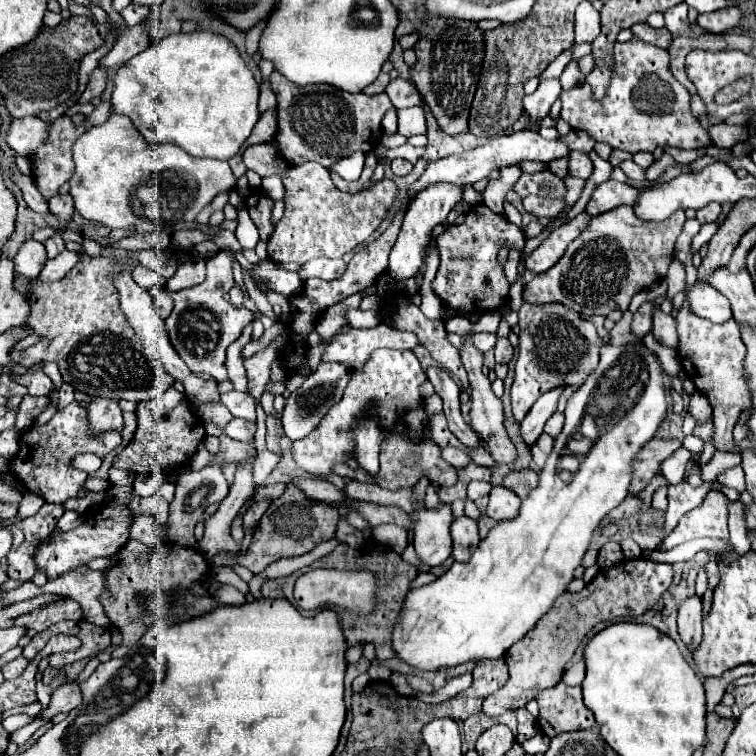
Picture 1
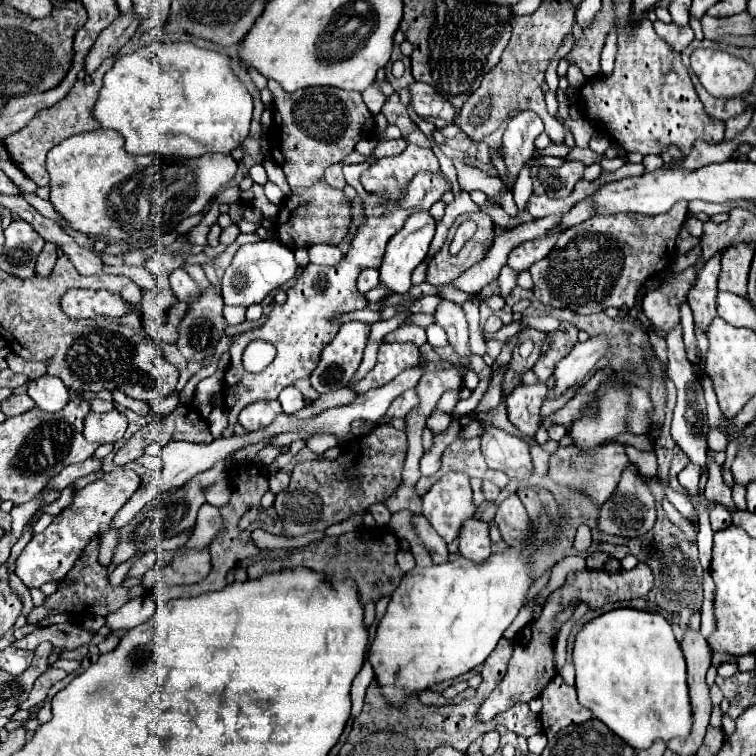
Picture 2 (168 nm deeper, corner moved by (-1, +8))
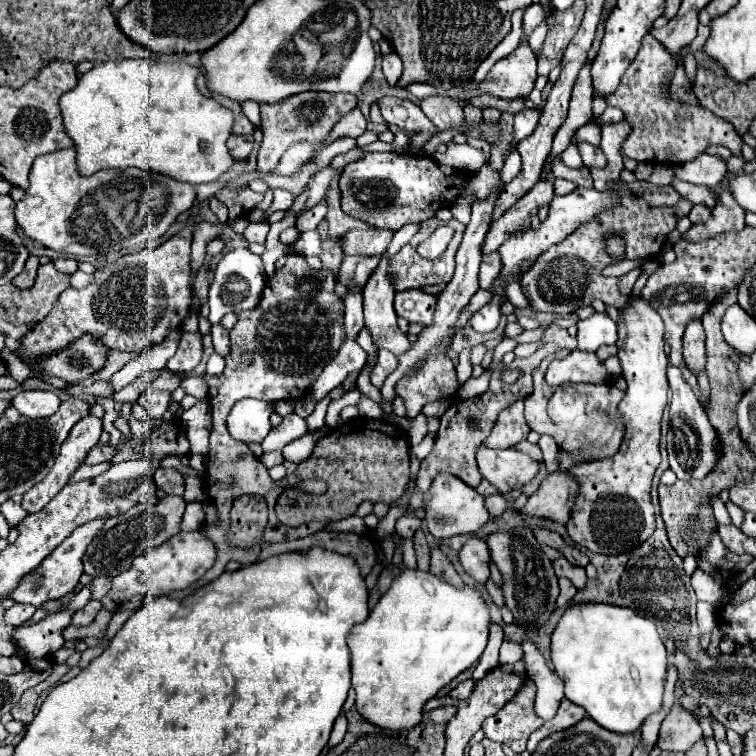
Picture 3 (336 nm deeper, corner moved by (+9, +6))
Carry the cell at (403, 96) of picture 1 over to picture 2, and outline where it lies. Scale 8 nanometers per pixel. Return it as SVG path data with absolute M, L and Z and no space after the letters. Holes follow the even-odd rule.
M414 82L410 86L410 92L412 92L412 106L414 106L414 112L418 116L422 116L422 118L444 118L448 122L454 120L456 108L446 98L442 98L432 86Z

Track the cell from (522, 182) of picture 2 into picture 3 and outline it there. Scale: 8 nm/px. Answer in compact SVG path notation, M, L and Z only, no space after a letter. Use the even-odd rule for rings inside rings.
M587 123L586 125L579 128L573 138L571 143L577 145L578 142L589 142L594 146L599 146L601 141L601 127L595 126L597 124Z

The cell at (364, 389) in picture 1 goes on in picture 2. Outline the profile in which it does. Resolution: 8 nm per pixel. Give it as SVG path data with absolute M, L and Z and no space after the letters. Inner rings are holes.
M384 342L378 350L378 362L376 366L362 378L358 384L354 384L356 392L366 392L366 388L376 388L378 382L390 382L394 376L398 376L404 368L416 366L420 362L420 352L412 344L400 344L400 342Z

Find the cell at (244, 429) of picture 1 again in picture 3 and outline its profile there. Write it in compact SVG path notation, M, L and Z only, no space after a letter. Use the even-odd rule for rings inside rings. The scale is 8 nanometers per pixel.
M244 398L228 414L228 432L242 442L262 442L270 432L270 414L273 404Z

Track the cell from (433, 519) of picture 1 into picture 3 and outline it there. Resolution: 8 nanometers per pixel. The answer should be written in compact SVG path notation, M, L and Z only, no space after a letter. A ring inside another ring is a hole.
M444 474L434 478L434 484L430 490L424 494L424 510L426 510L426 526L428 532L436 540L446 540L456 534L472 534L476 532L486 520L488 520L488 510L484 508L484 498L474 492L468 484L462 484L456 476Z

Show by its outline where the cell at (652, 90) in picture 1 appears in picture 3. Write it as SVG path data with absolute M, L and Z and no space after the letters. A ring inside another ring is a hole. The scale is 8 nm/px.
M646 34L642 38L640 52L624 72L616 92L606 96L608 106L618 106L624 112L624 120L632 128L622 144L622 156L628 156L638 162L676 166L694 160L710 144L726 146L736 156L740 156L742 138L738 136L738 132L730 122L722 120L720 116L712 114L702 106L692 106L672 98L668 76L672 76L674 70L676 70L674 56L666 52L666 48L652 34Z

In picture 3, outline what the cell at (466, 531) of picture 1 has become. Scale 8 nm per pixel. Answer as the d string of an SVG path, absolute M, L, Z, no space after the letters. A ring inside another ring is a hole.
M470 536L462 550L458 552L458 558L460 558L460 564L462 568L480 584L484 584L490 576L490 570L488 570L488 562L490 562L490 552L488 552L488 546L484 544L482 538L478 536Z

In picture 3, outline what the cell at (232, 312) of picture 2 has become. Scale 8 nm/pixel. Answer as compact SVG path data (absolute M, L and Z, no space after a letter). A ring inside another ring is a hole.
M214 324L212 326L212 342L214 342L214 350L220 356L226 356L228 354L230 340L228 340L228 330L222 324Z

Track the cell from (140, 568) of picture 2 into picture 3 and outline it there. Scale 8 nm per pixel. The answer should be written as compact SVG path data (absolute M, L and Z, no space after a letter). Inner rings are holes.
M98 576L98 578L94 578L94 580L92 580L92 598L102 600L102 598L108 594L110 584L112 584L112 578L108 578L108 576Z

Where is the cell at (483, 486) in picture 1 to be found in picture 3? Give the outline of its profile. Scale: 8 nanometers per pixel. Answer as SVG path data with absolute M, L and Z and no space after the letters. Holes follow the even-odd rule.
M502 494L486 496L486 498L484 498L484 504L486 504L486 508L488 508L490 516L500 516L500 514L504 512L504 508L506 508L506 500L504 500L504 496L502 496Z

